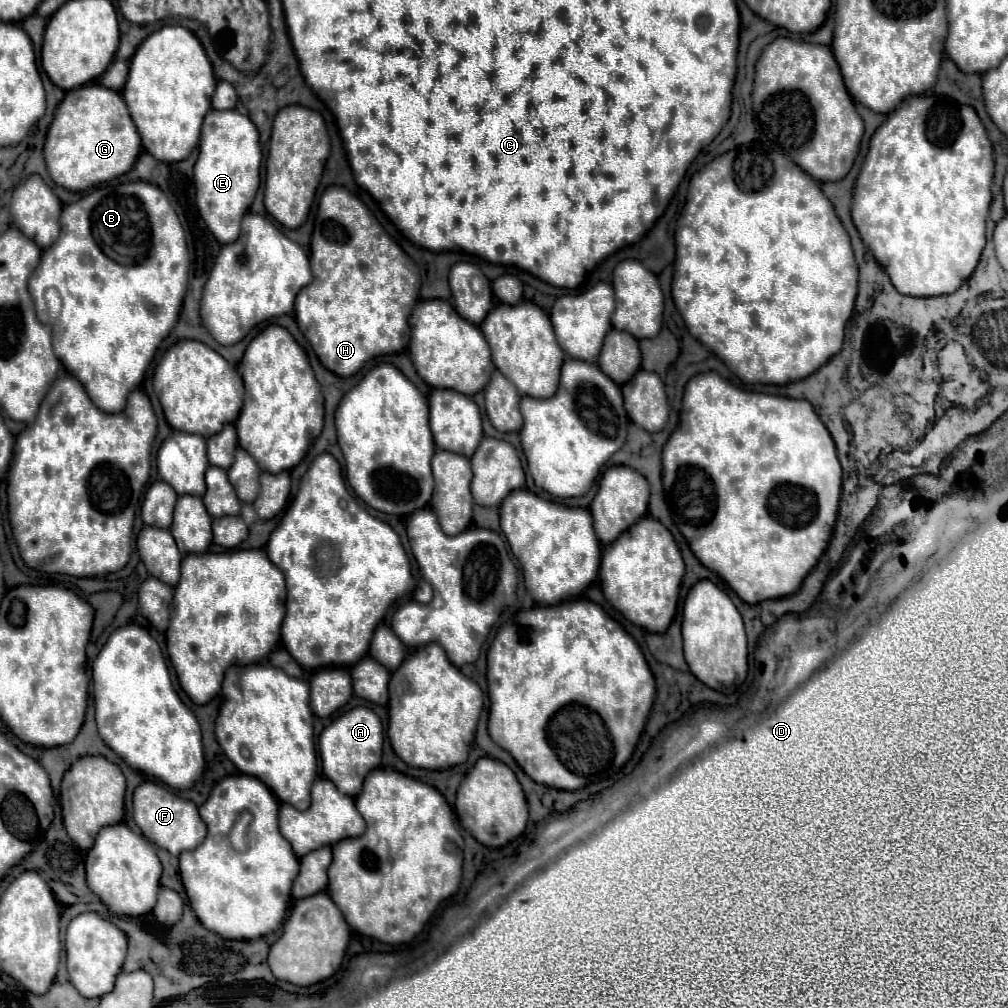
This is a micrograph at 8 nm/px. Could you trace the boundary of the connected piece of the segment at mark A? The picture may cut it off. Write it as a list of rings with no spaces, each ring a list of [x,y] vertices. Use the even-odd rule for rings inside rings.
[[[355,707],[337,717],[319,737],[319,753],[323,761],[323,773],[331,779],[341,793],[355,797],[361,791],[363,779],[369,771],[379,767],[383,755],[383,725],[381,719],[367,707]]]

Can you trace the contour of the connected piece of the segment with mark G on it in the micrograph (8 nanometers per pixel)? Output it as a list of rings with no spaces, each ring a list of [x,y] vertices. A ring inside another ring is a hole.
[[[83,85],[59,103],[47,131],[45,161],[51,179],[69,191],[87,191],[127,173],[141,153],[141,139],[123,97],[103,85]]]

